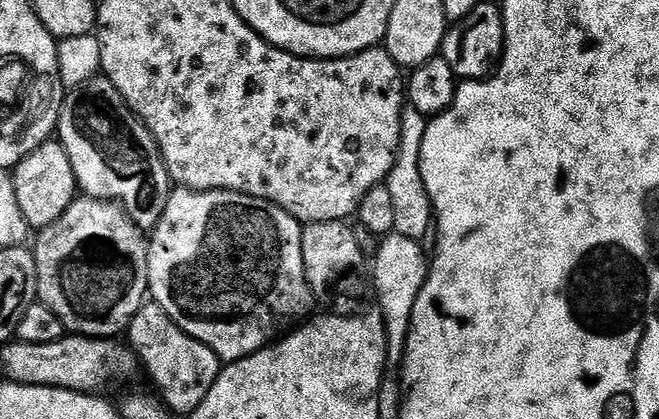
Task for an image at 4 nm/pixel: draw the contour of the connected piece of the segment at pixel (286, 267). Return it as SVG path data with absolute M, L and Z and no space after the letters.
M177 187L172 191L176 192L169 194L168 201L164 204L164 213L161 214L160 221L157 222L156 229L152 232L152 238L150 234L150 239L147 241L146 267L148 266L148 292L152 295L149 296L151 303L158 305L186 334L190 334L198 342L210 346L210 350L215 356L220 357L224 362L241 360L242 357L249 356L251 352L257 352L281 330L291 329L297 321L309 315L308 307L312 304L314 294L304 277L301 262L304 230L300 221L294 219L290 214L286 214L286 210L282 210L277 204L271 204L262 198L254 198L241 192L194 192L190 188L182 187Z

